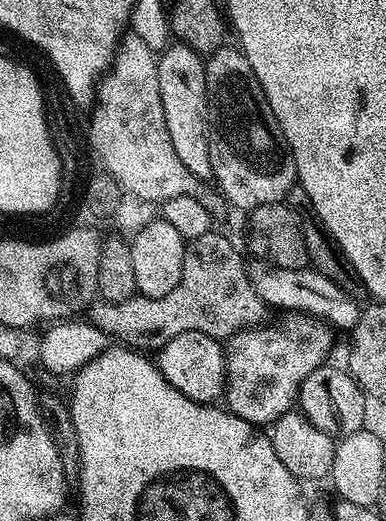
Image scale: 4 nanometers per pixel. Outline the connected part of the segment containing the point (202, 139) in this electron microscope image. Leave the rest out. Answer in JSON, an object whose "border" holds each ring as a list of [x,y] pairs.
{"border":[[[179,42],[169,43],[159,53],[158,94],[162,98],[162,114],[166,114],[166,130],[170,146],[178,153],[182,166],[202,182],[212,175],[210,150],[208,149],[208,95],[206,94],[205,57],[190,46]]]}

